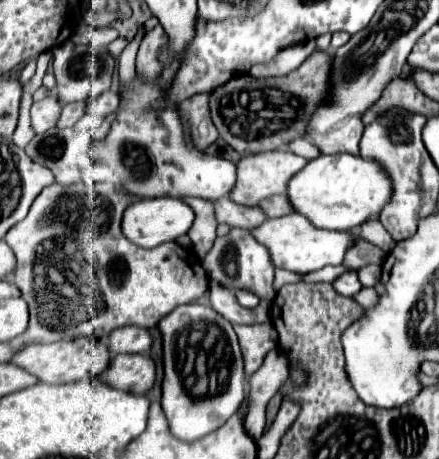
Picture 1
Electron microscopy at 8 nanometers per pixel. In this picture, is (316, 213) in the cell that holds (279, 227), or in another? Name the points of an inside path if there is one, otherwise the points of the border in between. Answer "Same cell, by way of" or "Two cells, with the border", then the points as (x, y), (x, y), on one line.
Two cells, with the border (292, 212), (302, 214), (307, 220), (309, 220), (311, 224), (313, 224), (315, 228), (320, 228), (323, 230), (355, 232)

